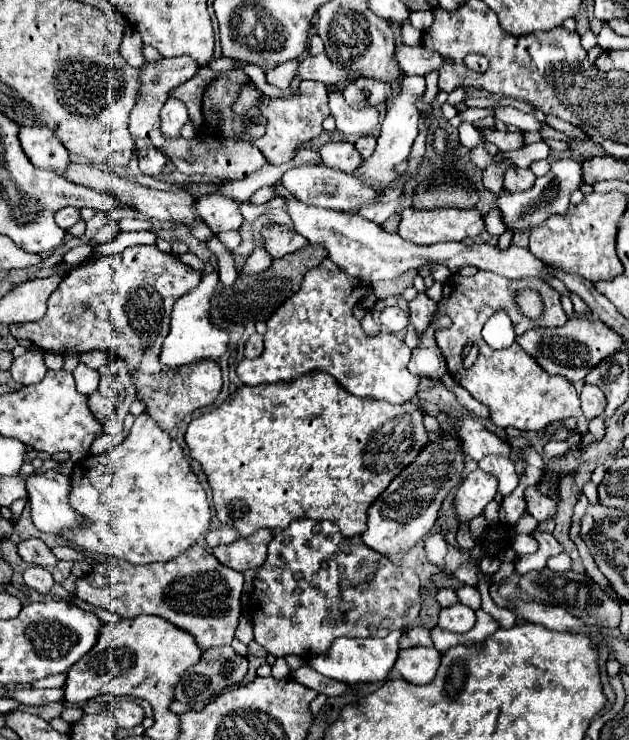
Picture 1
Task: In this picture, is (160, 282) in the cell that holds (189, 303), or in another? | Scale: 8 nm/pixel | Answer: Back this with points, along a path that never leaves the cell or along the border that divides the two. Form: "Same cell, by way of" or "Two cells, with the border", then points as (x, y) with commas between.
Two cells, with the border (203, 277), (198, 286), (184, 294), (181, 298), (178, 298), (173, 305), (169, 334), (162, 344), (162, 351)

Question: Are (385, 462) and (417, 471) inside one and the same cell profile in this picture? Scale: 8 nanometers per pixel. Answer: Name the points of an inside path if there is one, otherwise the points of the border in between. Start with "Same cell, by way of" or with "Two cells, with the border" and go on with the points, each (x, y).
Two cells, with the border (358, 537), (367, 530), (368, 508), (378, 499), (378, 496), (382, 495), (386, 488), (389, 488), (392, 480), (418, 458), (419, 453), (432, 440)

